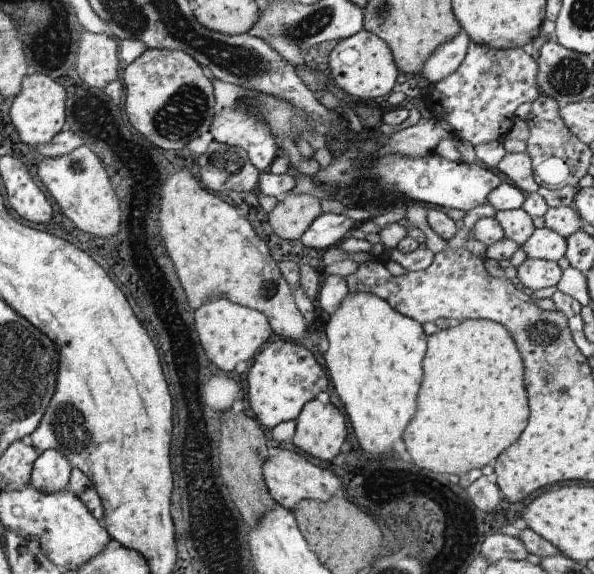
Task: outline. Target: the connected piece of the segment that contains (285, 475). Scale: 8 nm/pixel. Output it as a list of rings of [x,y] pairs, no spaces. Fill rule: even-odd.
[[[279,446],[277,448],[278,453],[270,455],[262,465],[262,475],[264,476],[268,493],[277,504],[292,510],[302,499],[328,501],[340,489],[340,481],[336,479],[336,475],[332,471],[314,465],[312,461],[304,459],[304,455],[296,453],[295,450],[288,450]]]

